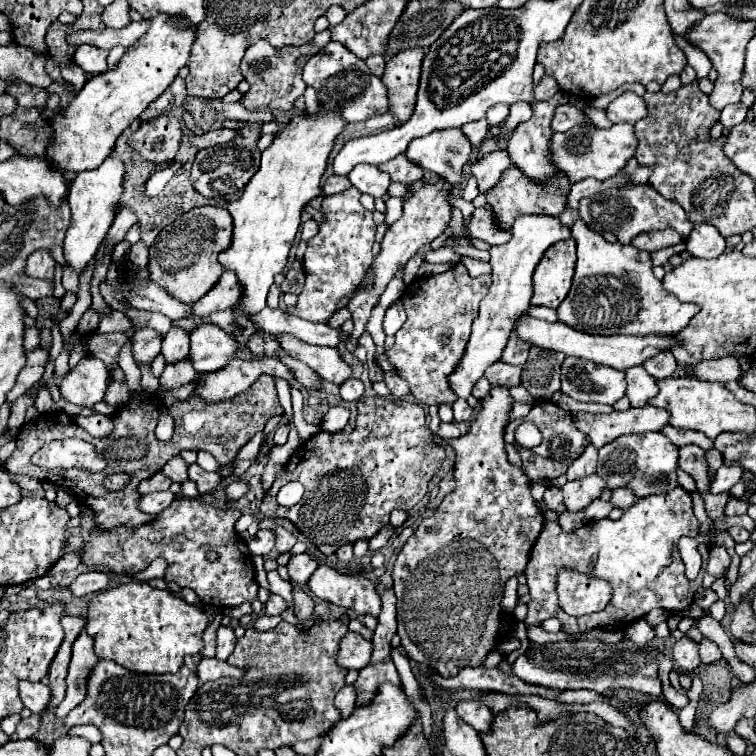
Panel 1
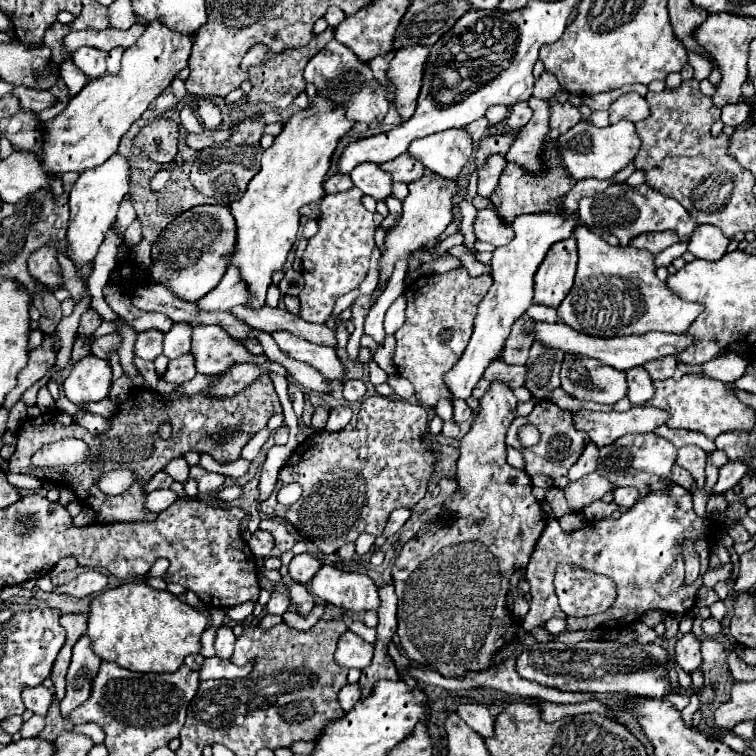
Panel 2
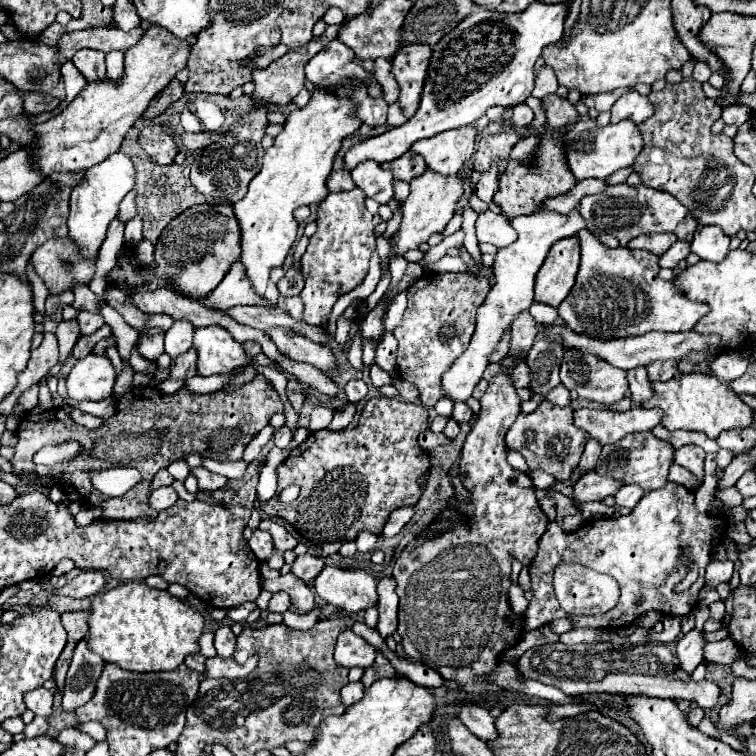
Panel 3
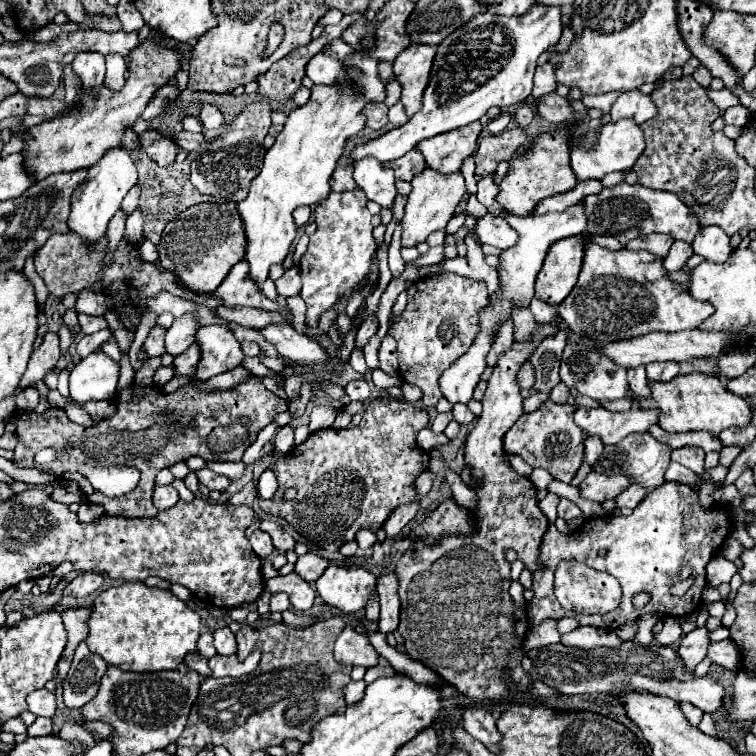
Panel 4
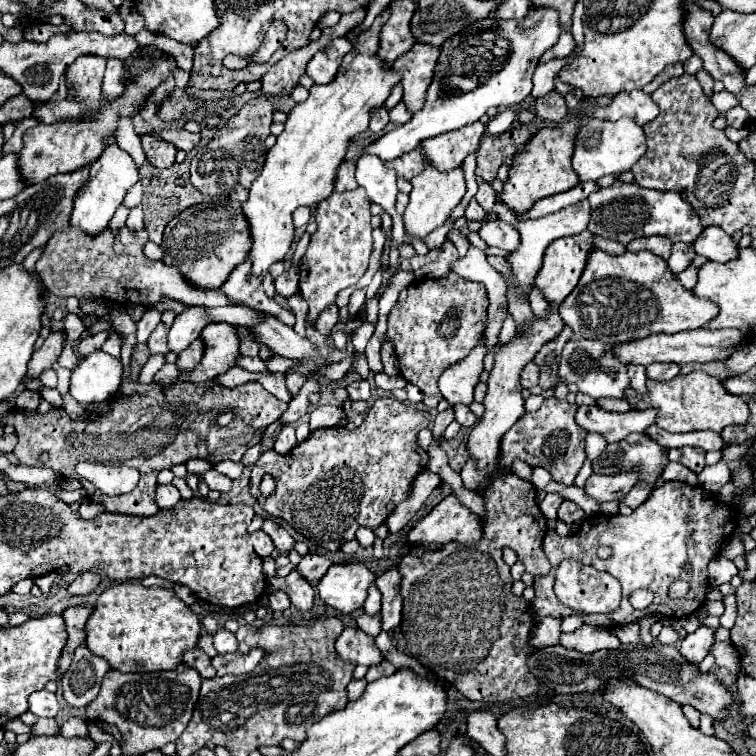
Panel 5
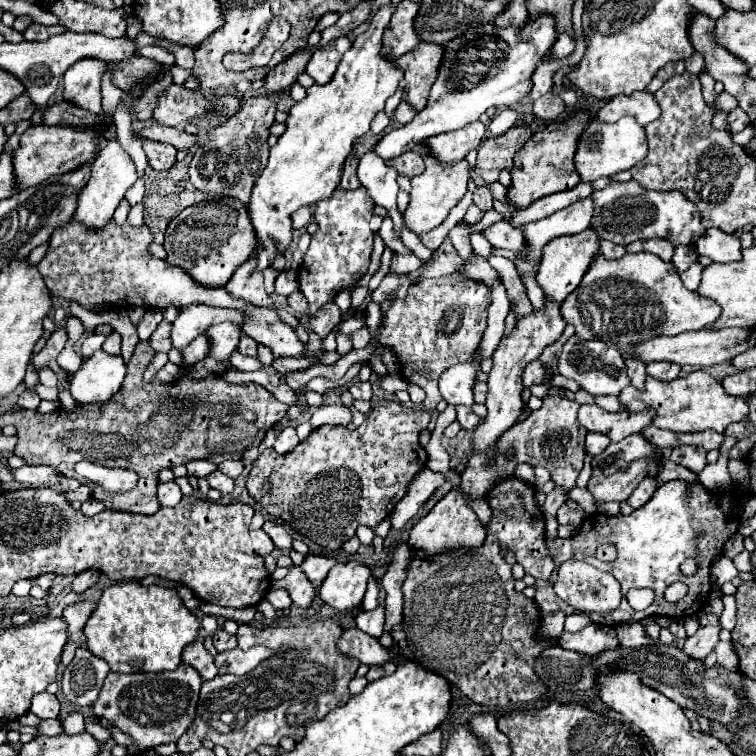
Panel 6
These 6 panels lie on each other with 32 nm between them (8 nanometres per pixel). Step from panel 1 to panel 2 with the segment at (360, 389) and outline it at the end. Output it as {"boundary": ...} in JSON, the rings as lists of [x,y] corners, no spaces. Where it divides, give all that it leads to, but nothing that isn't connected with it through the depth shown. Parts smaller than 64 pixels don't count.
{"boundary":[[[348,380],[348,382],[344,384],[344,398],[346,398],[348,402],[358,402],[358,400],[362,400],[364,396],[366,396],[366,386],[364,386],[362,380]]]}

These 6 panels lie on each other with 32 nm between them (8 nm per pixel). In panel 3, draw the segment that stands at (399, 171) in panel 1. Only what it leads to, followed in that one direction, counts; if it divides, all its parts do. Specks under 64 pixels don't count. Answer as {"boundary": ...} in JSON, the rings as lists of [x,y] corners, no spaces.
{"boundary":[[[406,152],[404,156],[400,156],[400,160],[392,160],[392,162],[382,164],[382,166],[394,172],[394,180],[404,180],[404,182],[410,182],[412,178],[420,176],[420,172],[426,170],[424,158],[416,156],[412,152]]]}

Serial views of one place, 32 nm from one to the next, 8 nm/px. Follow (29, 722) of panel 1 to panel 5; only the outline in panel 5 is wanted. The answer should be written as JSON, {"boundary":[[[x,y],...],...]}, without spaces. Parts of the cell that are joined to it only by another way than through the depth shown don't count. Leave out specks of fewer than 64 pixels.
{"boundary":[[[40,718],[34,726],[32,726],[32,734],[34,736],[40,736],[40,734],[46,734],[46,736],[54,736],[60,732],[60,726],[56,724],[56,720],[52,718]]]}

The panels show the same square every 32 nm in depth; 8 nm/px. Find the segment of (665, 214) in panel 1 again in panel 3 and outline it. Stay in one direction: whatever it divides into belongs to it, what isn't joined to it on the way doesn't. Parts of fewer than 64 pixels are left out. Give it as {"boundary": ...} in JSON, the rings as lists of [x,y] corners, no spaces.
{"boundary":[[[644,184],[638,186],[608,186],[604,192],[596,196],[588,196],[580,202],[580,212],[586,220],[586,228],[592,234],[610,232],[620,240],[620,246],[626,246],[632,238],[640,234],[652,234],[652,232],[672,232],[678,240],[692,242],[692,236],[698,228],[696,218],[684,208],[672,194],[648,188]]]}

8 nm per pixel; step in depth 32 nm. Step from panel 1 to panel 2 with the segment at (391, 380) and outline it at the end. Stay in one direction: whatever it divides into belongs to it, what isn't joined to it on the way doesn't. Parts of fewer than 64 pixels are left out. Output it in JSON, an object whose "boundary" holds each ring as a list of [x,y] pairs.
{"boundary":[[[390,374],[390,378],[388,378],[387,383],[394,389],[395,394],[402,399],[408,400],[415,395],[412,384],[408,382],[408,380],[400,378],[398,374]]]}

